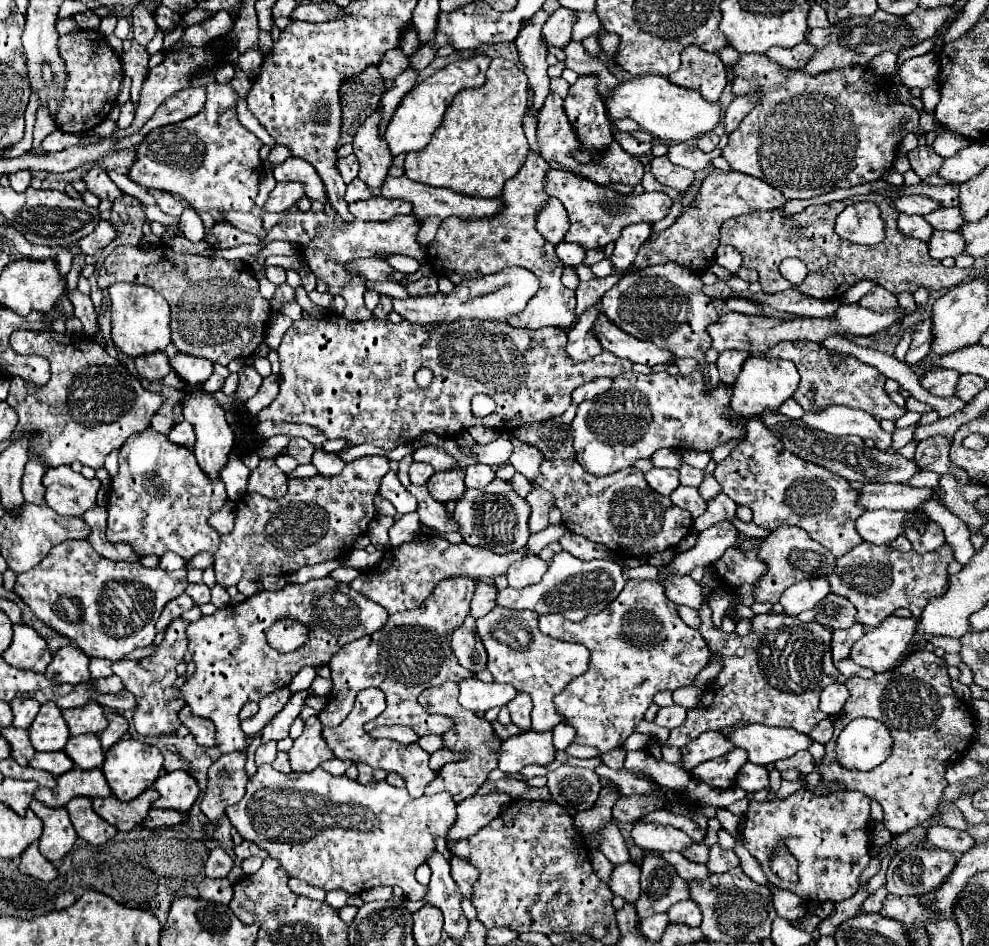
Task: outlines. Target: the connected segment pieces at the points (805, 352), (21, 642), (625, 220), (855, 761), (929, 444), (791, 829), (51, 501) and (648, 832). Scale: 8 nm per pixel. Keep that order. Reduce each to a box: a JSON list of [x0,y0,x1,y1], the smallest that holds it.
[[765,341,905,421],[1,625,51,673],[545,171,673,249],[837,719,891,771],[913,435,971,485],[743,789,869,903],[43,467,101,517],[631,821,693,851]]

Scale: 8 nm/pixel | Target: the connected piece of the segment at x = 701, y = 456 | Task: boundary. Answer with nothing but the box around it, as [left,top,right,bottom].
[679,449,711,469]

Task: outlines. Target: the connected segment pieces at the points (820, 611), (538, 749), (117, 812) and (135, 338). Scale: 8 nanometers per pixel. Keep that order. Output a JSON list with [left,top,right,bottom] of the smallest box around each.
[[815,593,855,629],[499,733,555,773],[93,789,159,831],[107,283,171,357]]

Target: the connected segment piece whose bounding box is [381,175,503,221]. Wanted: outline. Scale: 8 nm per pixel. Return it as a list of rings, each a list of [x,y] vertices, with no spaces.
[[[405,175],[403,177],[387,177],[381,189],[381,197],[389,197],[389,199],[405,199],[413,203],[413,215],[419,219],[427,219],[431,215],[445,219],[445,217],[463,217],[467,221],[471,219],[479,219],[479,217],[495,217],[497,213],[503,211],[503,199],[495,197],[495,199],[479,199],[479,197],[467,197],[461,193],[455,193],[451,189],[437,189],[437,187],[429,187],[423,183],[415,183],[409,181]]]

